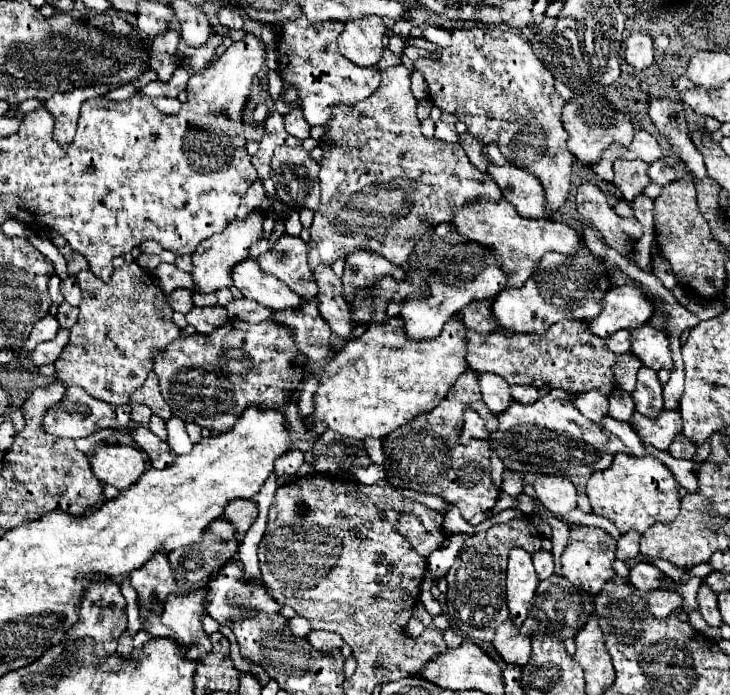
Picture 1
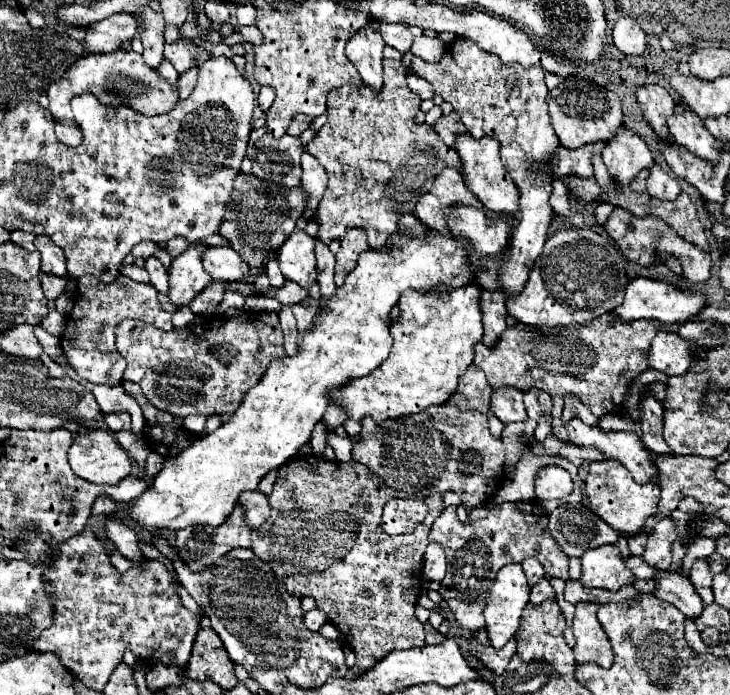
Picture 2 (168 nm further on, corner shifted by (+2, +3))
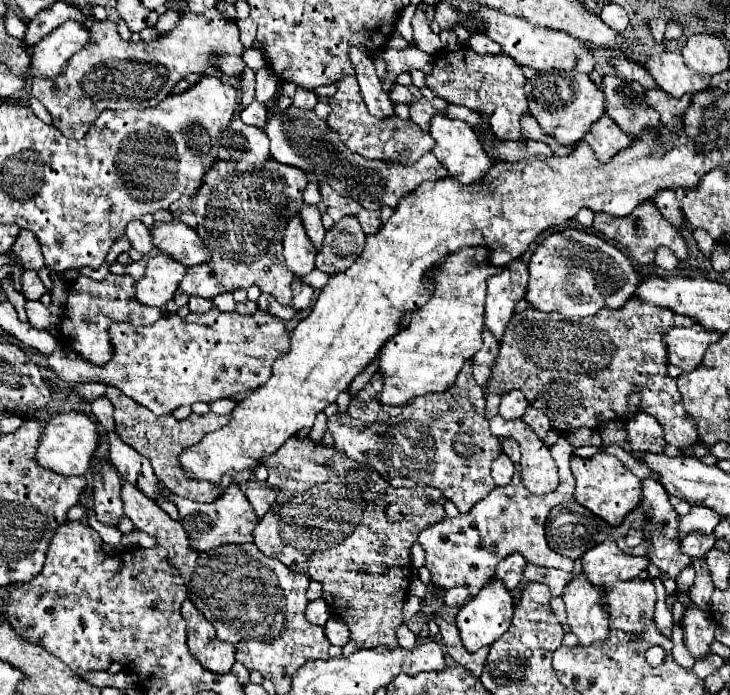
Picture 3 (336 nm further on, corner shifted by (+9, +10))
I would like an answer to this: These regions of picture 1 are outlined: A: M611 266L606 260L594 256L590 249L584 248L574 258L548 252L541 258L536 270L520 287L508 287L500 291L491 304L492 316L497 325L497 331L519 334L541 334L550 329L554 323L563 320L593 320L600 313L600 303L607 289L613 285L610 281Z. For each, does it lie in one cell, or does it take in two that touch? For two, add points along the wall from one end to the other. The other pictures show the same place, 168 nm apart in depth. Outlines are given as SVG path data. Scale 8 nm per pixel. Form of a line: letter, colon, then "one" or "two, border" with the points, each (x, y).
A: one

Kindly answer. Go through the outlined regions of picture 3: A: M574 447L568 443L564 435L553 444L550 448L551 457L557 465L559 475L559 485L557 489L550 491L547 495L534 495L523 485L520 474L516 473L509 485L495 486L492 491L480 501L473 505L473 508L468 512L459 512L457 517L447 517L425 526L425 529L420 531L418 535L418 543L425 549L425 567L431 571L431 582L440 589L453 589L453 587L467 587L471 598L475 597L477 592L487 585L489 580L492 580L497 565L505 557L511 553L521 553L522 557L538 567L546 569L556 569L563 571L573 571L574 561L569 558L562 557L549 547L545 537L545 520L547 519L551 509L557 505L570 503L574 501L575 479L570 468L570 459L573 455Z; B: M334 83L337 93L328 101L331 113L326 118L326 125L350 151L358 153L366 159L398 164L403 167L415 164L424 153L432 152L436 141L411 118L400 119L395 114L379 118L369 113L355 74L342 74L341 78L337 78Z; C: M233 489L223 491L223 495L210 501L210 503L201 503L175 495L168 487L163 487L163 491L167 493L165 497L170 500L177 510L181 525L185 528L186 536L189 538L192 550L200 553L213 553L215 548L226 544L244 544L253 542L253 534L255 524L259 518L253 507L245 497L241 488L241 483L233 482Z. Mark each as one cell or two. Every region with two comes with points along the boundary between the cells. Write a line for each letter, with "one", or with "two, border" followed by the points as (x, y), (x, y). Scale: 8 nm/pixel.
A: one
B: one
C: one

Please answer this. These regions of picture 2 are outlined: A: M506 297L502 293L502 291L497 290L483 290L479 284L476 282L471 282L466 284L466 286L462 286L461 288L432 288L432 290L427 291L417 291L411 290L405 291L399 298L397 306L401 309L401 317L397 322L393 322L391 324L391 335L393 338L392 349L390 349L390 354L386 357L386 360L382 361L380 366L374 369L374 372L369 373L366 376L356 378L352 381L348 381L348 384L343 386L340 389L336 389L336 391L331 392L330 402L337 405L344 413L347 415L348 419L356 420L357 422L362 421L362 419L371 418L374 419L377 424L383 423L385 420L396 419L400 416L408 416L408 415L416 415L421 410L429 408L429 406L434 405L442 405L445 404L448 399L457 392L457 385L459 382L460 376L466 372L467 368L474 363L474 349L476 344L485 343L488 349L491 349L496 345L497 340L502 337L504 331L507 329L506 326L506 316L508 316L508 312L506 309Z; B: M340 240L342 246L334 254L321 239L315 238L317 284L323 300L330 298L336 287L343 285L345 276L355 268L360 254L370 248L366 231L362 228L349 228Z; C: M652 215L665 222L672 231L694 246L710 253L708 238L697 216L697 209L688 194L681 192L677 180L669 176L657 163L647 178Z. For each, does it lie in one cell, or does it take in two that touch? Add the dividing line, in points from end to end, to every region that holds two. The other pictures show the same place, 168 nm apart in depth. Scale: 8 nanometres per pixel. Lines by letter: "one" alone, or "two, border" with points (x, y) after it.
A: two, border (483, 290), (480, 293), (479, 299), (483, 342)
B: two, border (335, 254), (333, 282), (336, 286)
C: two, border (681, 192), (673, 200), (651, 198)

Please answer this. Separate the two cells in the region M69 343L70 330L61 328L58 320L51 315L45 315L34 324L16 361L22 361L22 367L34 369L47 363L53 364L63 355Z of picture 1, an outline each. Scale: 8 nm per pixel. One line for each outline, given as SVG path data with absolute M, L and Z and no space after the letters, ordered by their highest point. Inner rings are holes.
M48 314L42 319L39 319L38 323L34 324L30 336L26 338L25 348L20 350L16 361L22 361L22 363L20 363L22 367L30 366L31 361L29 360L29 353L34 351L39 343L44 343L54 339L59 330L61 330L61 327L58 324L58 320L51 315Z
M61 328L56 337L50 341L39 343L34 351L29 353L30 367L37 369L47 363L55 363L63 355L67 344L70 343L70 330Z

